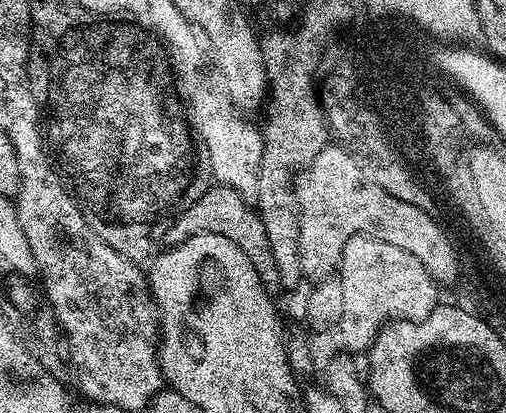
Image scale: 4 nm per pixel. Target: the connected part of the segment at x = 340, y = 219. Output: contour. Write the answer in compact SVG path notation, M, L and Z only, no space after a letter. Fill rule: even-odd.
M327 144L313 163L295 177L294 195L298 201L300 224L300 268L307 279L331 277L339 269L344 244L348 244L352 236L367 234L370 238L384 238L388 244L404 248L404 252L412 252L435 282L453 283L454 254L439 234L436 220L432 220L428 212L398 200L366 178L361 163L349 149Z

